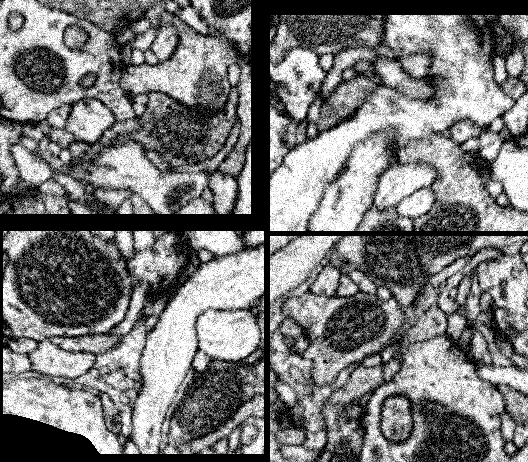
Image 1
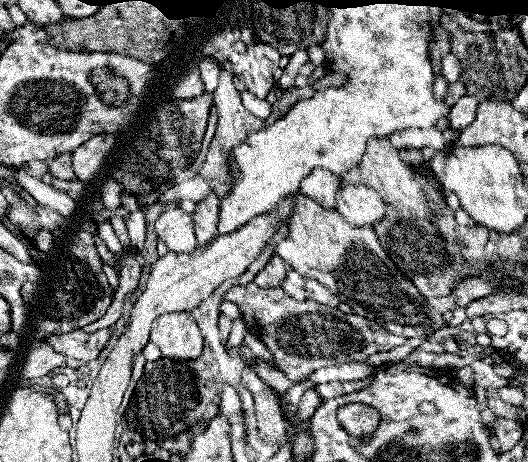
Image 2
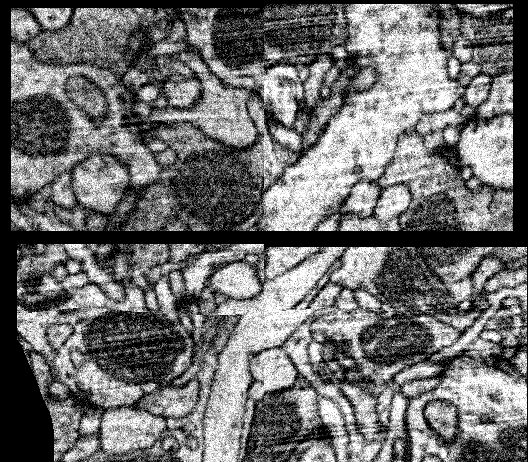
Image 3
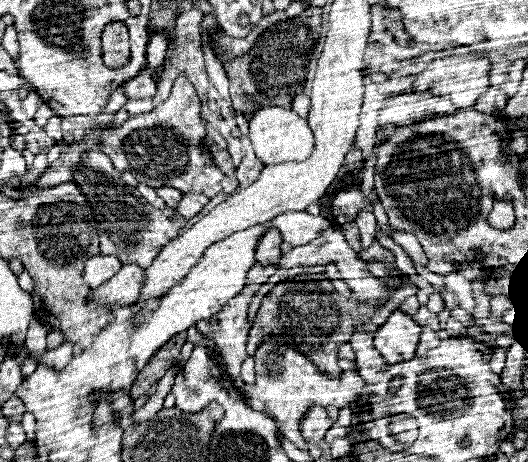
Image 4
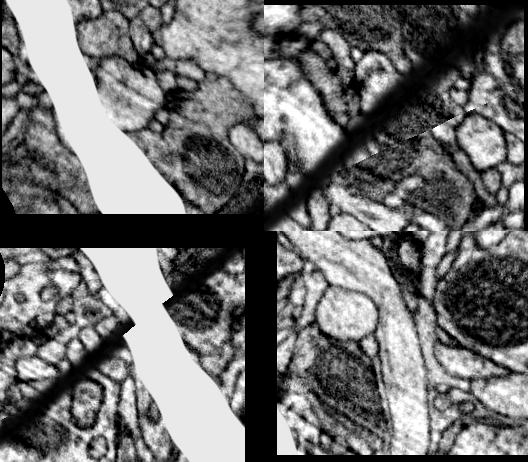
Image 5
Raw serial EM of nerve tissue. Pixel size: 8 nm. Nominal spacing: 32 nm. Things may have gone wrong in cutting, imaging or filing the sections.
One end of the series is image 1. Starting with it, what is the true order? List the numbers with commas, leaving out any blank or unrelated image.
1, 4, 5, 3, 2

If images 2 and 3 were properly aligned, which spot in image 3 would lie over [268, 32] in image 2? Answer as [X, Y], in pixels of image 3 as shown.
[280, 46]

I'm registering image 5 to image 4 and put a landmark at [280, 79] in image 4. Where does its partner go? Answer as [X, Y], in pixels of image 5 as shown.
[347, 368]

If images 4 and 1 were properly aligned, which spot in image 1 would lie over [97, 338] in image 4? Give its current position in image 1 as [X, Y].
[420, 140]

